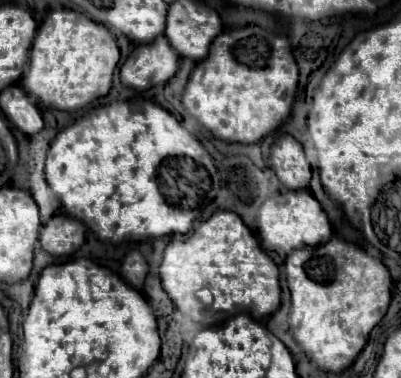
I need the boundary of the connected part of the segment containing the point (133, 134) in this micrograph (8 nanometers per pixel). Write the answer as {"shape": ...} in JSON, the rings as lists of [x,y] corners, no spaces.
{"shape":[[[120,100],[108,106],[95,108],[68,128],[60,130],[50,144],[44,172],[48,186],[60,198],[66,212],[84,222],[100,240],[118,242],[128,239],[137,242],[145,240],[145,236],[166,236],[174,232],[186,234],[196,218],[192,210],[182,210],[182,208],[198,208],[196,200],[192,202],[182,200],[182,192],[170,188],[168,182],[166,182],[166,194],[160,194],[158,190],[156,170],[160,168],[158,164],[168,156],[190,156],[194,162],[202,164],[208,170],[212,180],[218,180],[218,170],[214,168],[214,162],[206,152],[206,148],[194,136],[190,136],[168,110],[164,110],[156,102]]]}

